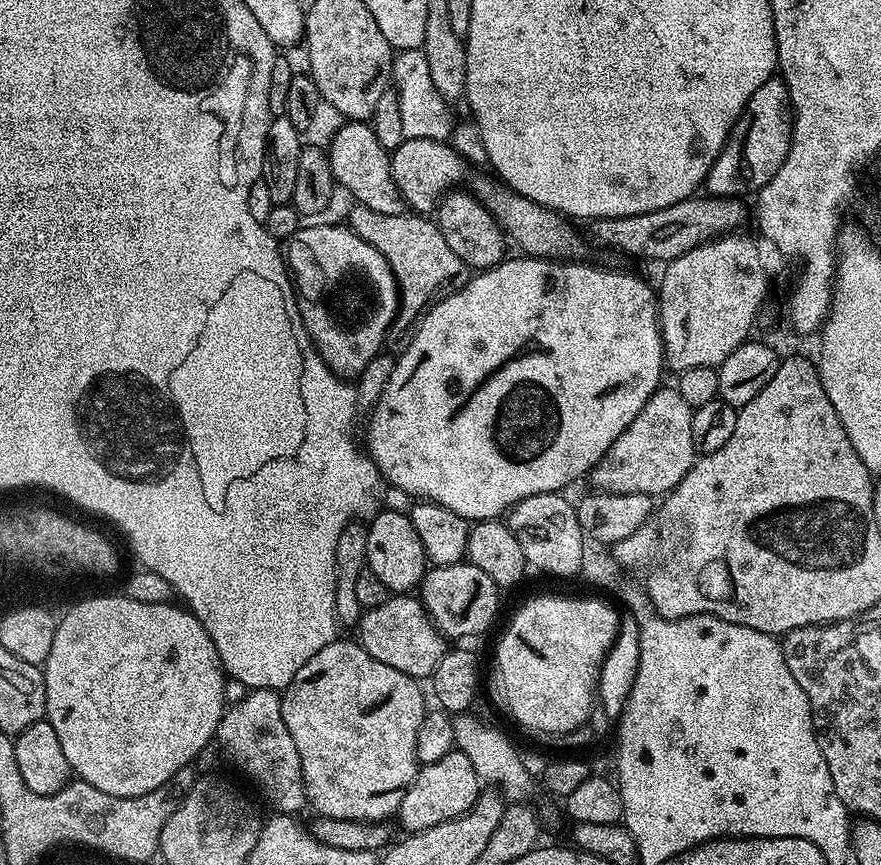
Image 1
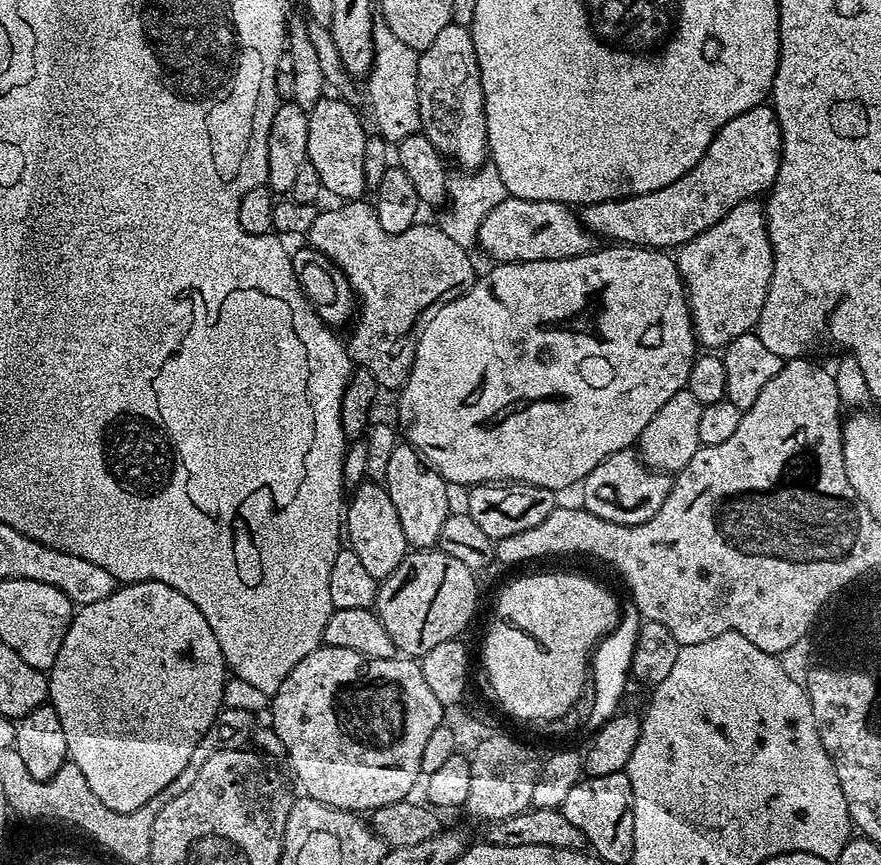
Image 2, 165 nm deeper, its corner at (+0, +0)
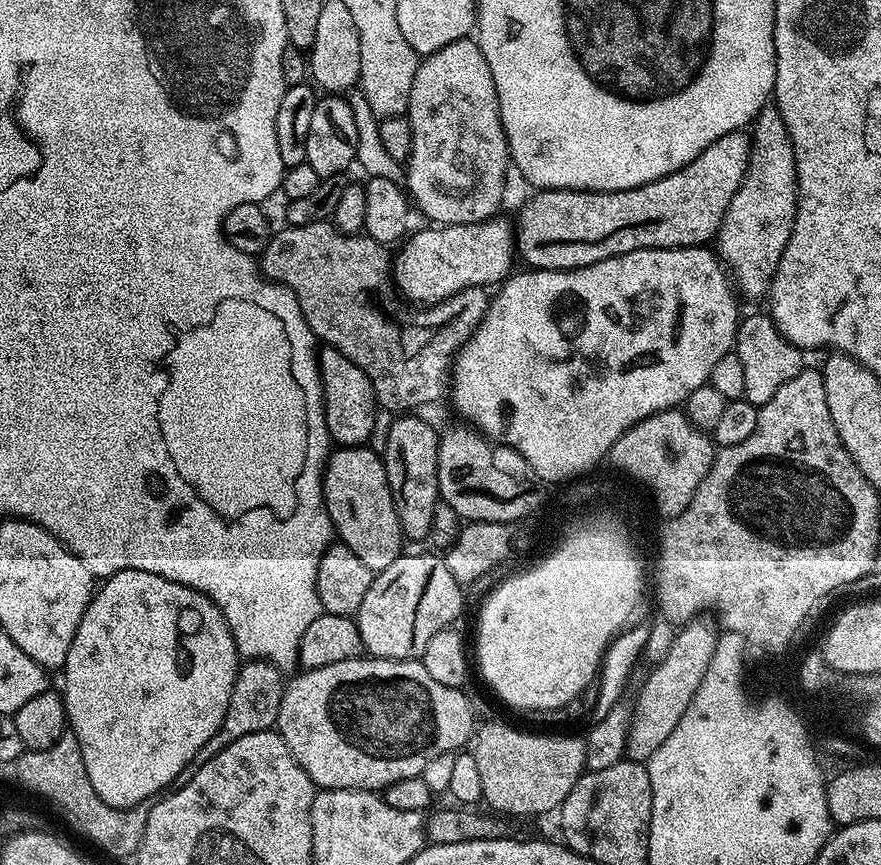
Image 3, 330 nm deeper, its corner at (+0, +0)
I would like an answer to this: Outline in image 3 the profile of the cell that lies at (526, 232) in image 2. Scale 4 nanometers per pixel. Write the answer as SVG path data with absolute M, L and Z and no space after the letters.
M493 218L486 221L479 221L477 224L445 224L443 226L428 226L421 232L413 231L399 245L394 259L390 264L390 276L395 287L400 288L399 295L413 300L416 306L431 306L440 304L446 298L458 294L467 288L487 289L488 284L499 286L508 279L513 271L512 263L517 263L518 253L516 251L516 233L511 219L500 220Z

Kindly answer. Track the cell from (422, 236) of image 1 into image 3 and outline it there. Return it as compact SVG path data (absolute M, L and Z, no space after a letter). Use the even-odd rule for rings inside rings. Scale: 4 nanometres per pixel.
M323 220L306 226L284 226L281 232L279 229L259 257L258 267L267 279L283 284L295 294L317 341L340 351L366 372L373 383L377 405L383 411L385 408L391 414L408 414L413 410L424 410L420 408L434 403L443 392L445 395L456 353L482 322L490 296L483 288L467 288L440 304L419 307L408 317L400 316L396 320L397 297L390 279L388 252L385 245L374 242L367 234L347 236L345 232L339 232L335 224ZM372 292L380 292L380 297L372 296Z

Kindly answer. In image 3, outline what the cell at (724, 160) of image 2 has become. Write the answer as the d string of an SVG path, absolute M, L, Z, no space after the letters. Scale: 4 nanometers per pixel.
M747 131L731 132L718 142L706 146L694 162L682 166L682 170L674 170L674 174L666 174L649 184L643 184L630 190L618 190L617 192L575 192L569 188L545 188L543 190L533 191L532 197L525 202L520 208L520 217L515 217L514 231L516 233L516 251L521 261L525 260L529 269L537 268L538 270L574 270L575 268L585 268L591 264L602 262L606 258L614 258L618 254L630 254L630 250L642 250L643 248L698 248L707 245L720 230L720 224L724 221L726 210L730 206L730 198L738 190L738 186L743 182L744 175L748 169L748 159L752 149L752 138Z

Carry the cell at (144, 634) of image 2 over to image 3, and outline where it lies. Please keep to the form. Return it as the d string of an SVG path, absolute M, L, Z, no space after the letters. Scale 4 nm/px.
M122 570L118 574L107 577L97 587L90 606L86 606L86 614L82 614L82 622L78 622L78 634L74 634L74 642L70 642L70 654L66 654L66 662L62 669L64 675L64 709L68 715L67 727L71 735L78 738L78 746L82 750L82 762L86 766L86 774L90 778L90 786L94 786L94 794L106 802L106 806L115 808L132 808L143 800L159 797L182 774L182 766L206 746L206 742L222 726L222 718L226 718L226 706L230 706L230 694L234 690L236 669L240 667L242 657L236 651L236 639L232 636L230 626L222 614L220 607L206 594L194 590L190 586L182 586L178 582L170 582L158 574L150 574L146 570Z

